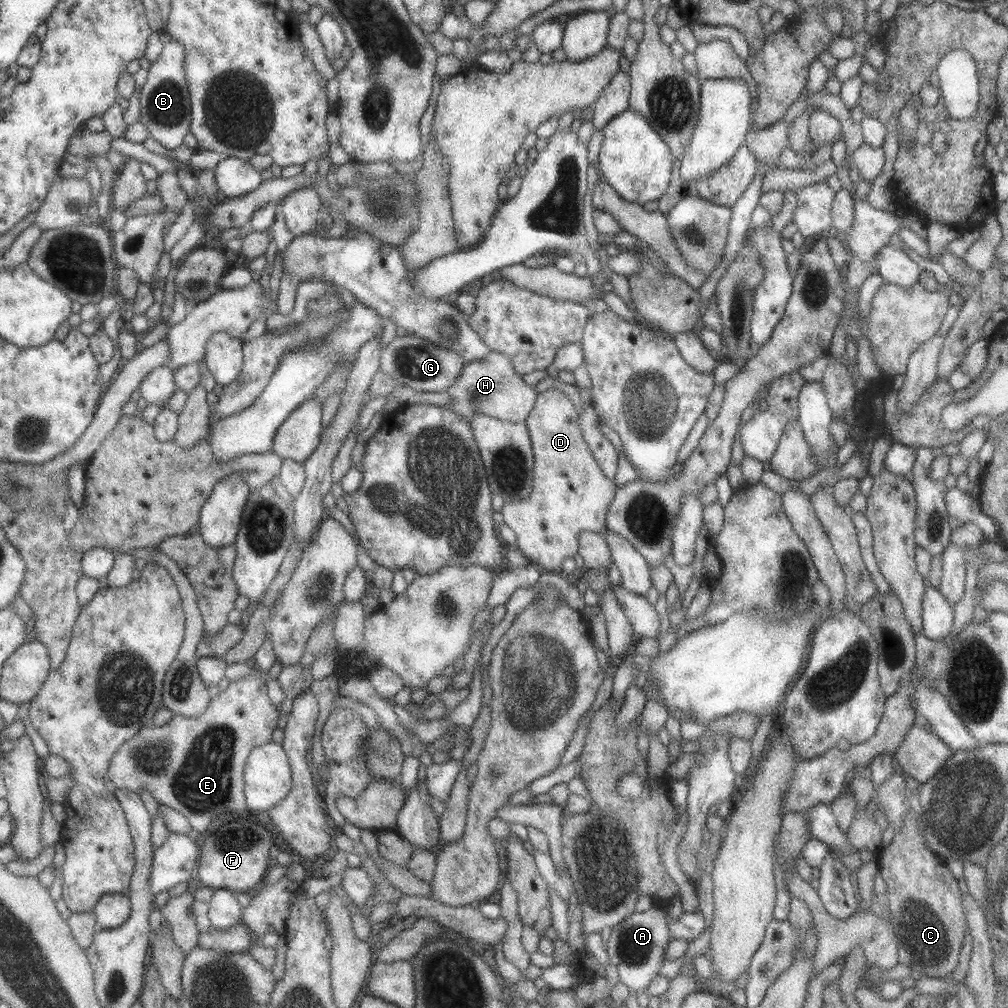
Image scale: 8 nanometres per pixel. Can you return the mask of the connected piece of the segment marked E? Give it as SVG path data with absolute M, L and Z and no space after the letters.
M257 668L256 670L256 673L231 682L224 692L214 695L213 702L204 715L190 718L178 714L166 726L153 725L141 730L113 758L108 778L120 790L136 794L150 792L158 803L181 812L191 823L195 835L209 833L210 822L220 814L226 814L230 810L238 813L240 810L248 810L246 767L249 766L250 755L253 755L257 747L273 742L272 736L280 726L280 710L269 695L268 679Z

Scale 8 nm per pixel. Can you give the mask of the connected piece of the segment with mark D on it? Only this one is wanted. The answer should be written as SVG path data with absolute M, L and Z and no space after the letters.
M556 387L547 388L537 395L534 408L525 420L533 450L534 467L532 468L532 493L530 497L505 503L502 508L504 523L514 532L517 539L517 550L543 572L560 573L565 560L576 556L578 537L585 531L602 533L607 531L606 513L610 503L614 501L617 486L598 468L586 441L582 438L578 426L578 412L571 398Z

